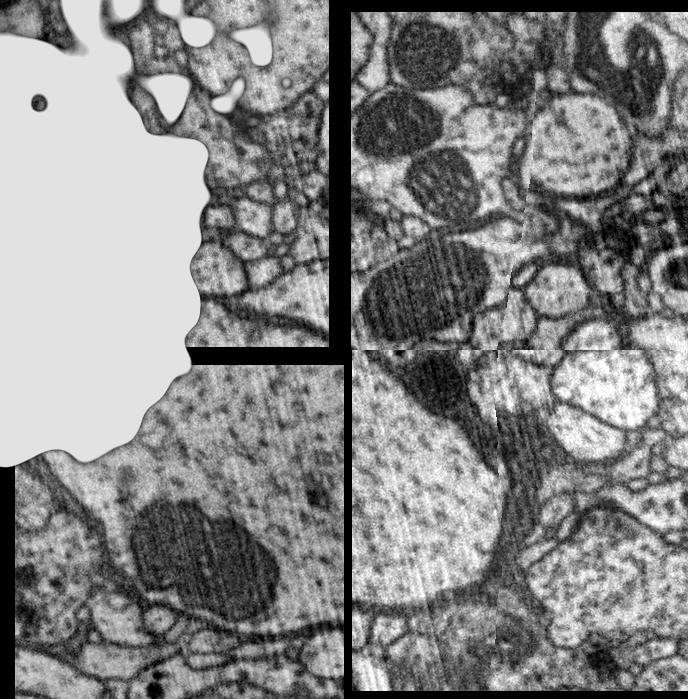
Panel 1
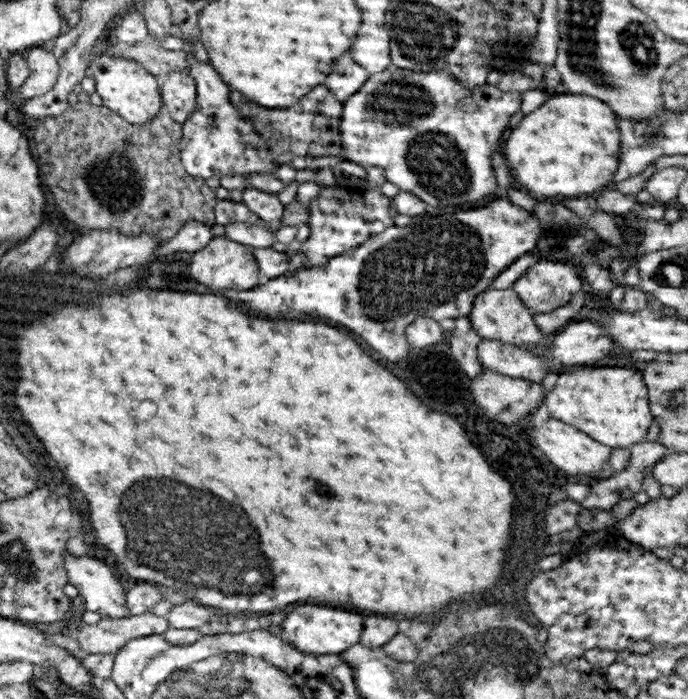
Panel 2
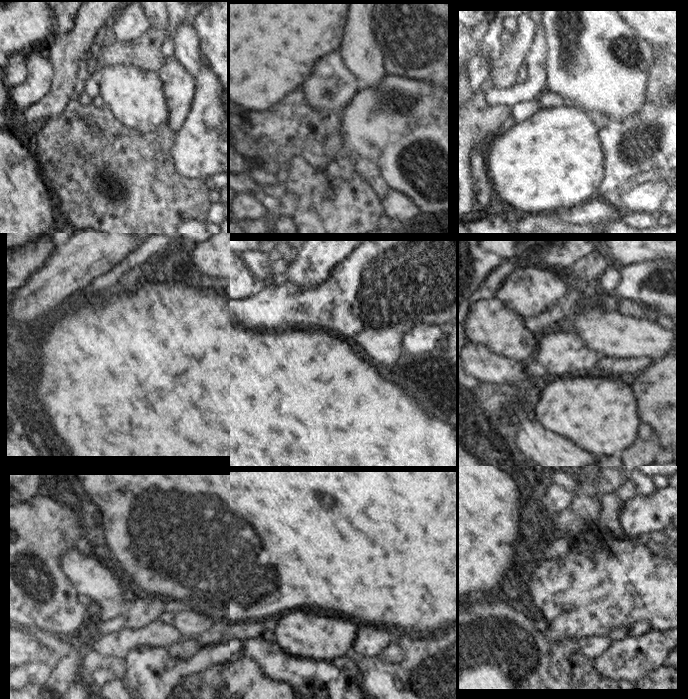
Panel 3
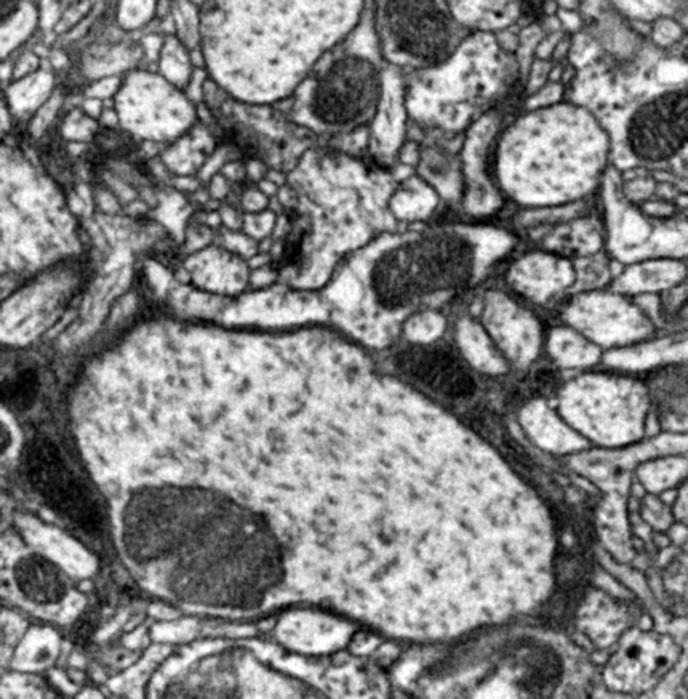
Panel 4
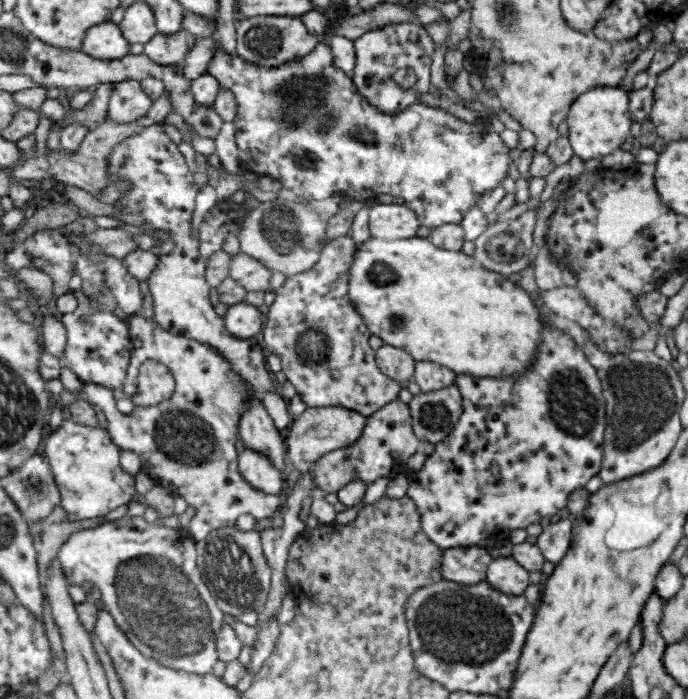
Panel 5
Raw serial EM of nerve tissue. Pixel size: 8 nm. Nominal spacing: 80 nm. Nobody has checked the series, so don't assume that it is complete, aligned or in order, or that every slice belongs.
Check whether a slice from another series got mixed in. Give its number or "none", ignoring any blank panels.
5

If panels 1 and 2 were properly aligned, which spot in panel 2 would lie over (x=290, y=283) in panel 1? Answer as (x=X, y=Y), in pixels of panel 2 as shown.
(x=306, y=276)

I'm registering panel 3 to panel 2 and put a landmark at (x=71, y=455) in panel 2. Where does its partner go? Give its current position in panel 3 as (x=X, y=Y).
(x=77, y=445)

